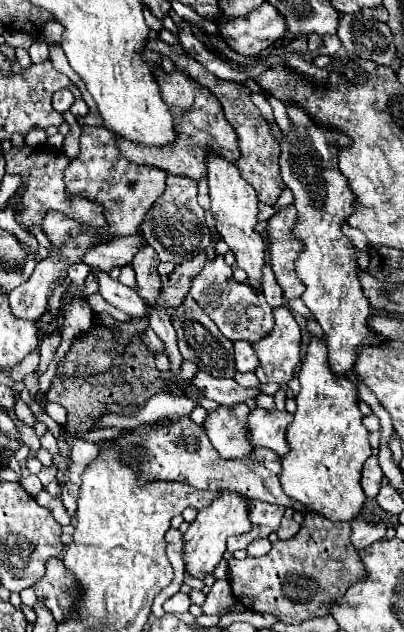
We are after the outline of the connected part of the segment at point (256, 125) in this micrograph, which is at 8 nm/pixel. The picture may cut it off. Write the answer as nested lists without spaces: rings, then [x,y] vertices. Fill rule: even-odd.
[[[149,40],[147,42],[147,48],[163,54],[163,56],[171,56],[173,62],[177,64],[177,68],[185,70],[189,78],[193,78],[197,84],[209,88],[217,100],[221,102],[223,106],[223,114],[227,118],[227,122],[235,128],[237,136],[239,136],[239,148],[241,148],[241,158],[237,162],[237,168],[241,172],[241,176],[255,188],[257,192],[257,198],[269,206],[273,206],[277,202],[277,198],[281,196],[281,192],[287,188],[281,180],[281,174],[279,174],[279,164],[277,164],[277,158],[279,158],[279,142],[273,140],[273,136],[269,134],[269,124],[265,122],[265,118],[261,116],[259,108],[251,102],[249,94],[251,90],[245,88],[241,82],[229,82],[229,80],[221,80],[217,78],[215,74],[209,74],[197,60],[189,58],[185,54],[185,50],[181,50],[179,44],[175,46],[169,46],[165,44],[163,40]],[[175,54],[175,56],[173,56]]]

